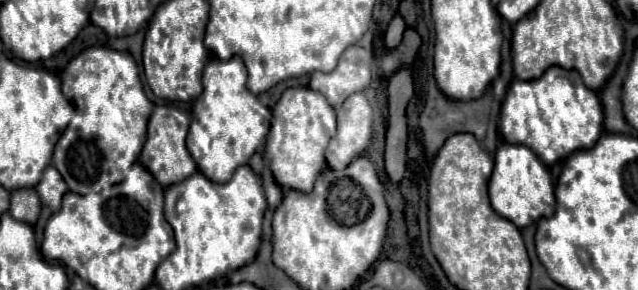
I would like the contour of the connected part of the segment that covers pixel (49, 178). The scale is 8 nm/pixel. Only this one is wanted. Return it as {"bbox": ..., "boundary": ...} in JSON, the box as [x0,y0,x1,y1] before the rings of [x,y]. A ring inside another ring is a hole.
{"bbox":[36,166,68,212],"boundary":[[[48,166],[42,174],[42,182],[38,182],[36,186],[42,202],[52,210],[56,212],[62,204],[62,196],[64,192],[68,190],[66,188],[66,182],[62,182],[62,176],[58,174],[58,170],[54,170],[54,166]]]}

